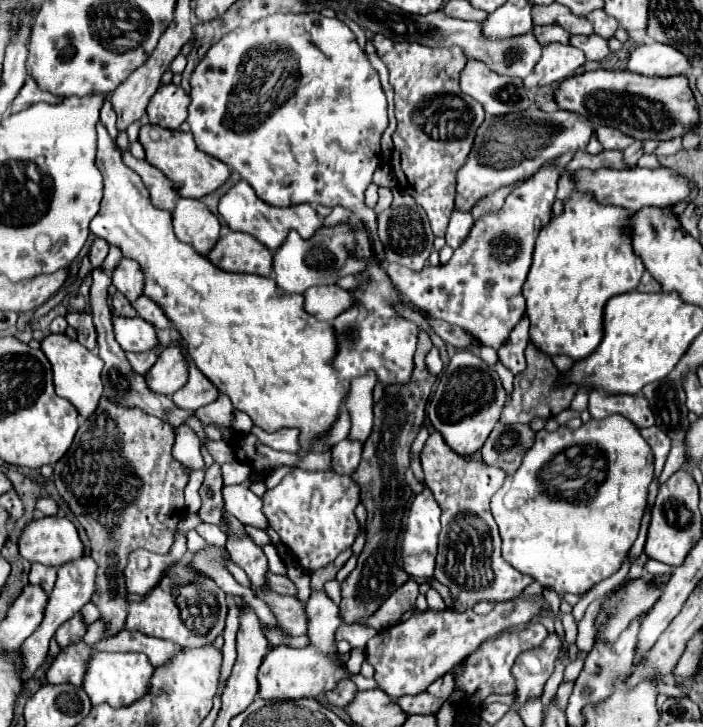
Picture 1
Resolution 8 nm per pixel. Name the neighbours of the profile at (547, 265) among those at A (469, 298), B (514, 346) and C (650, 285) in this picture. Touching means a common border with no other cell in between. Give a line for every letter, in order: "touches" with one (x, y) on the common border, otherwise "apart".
A: touches (531, 264)
B: touches (529, 327)
C: touches (640, 279)

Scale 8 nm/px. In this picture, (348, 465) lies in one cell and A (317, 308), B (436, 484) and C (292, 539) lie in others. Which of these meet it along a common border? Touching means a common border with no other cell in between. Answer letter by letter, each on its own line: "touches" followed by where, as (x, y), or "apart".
A: apart
B: apart
C: touches (339, 473)

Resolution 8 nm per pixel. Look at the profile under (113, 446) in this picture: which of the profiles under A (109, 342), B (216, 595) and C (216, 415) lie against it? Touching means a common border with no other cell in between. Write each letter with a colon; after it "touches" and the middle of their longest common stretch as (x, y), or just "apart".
A: touches (140, 409)
B: touches (126, 614)
C: apart

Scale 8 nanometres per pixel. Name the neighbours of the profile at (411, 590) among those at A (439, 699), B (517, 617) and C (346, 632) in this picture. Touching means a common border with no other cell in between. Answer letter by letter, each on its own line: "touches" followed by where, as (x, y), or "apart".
A: apart
B: touches (388, 627)
C: touches (370, 627)

